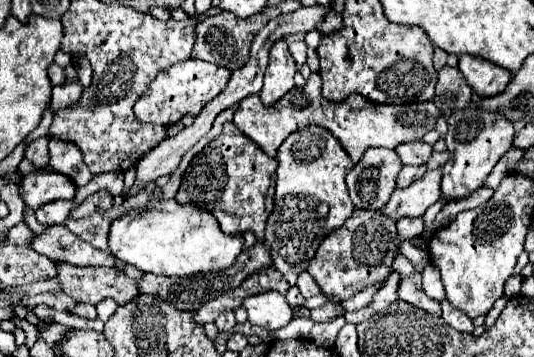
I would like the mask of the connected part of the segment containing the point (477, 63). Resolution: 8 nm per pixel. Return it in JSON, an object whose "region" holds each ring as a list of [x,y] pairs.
{"region":[[[460,55],[458,69],[478,97],[492,97],[496,93],[502,93],[504,85],[508,85],[512,77],[506,69],[496,67],[492,61],[484,61],[472,55]]]}

